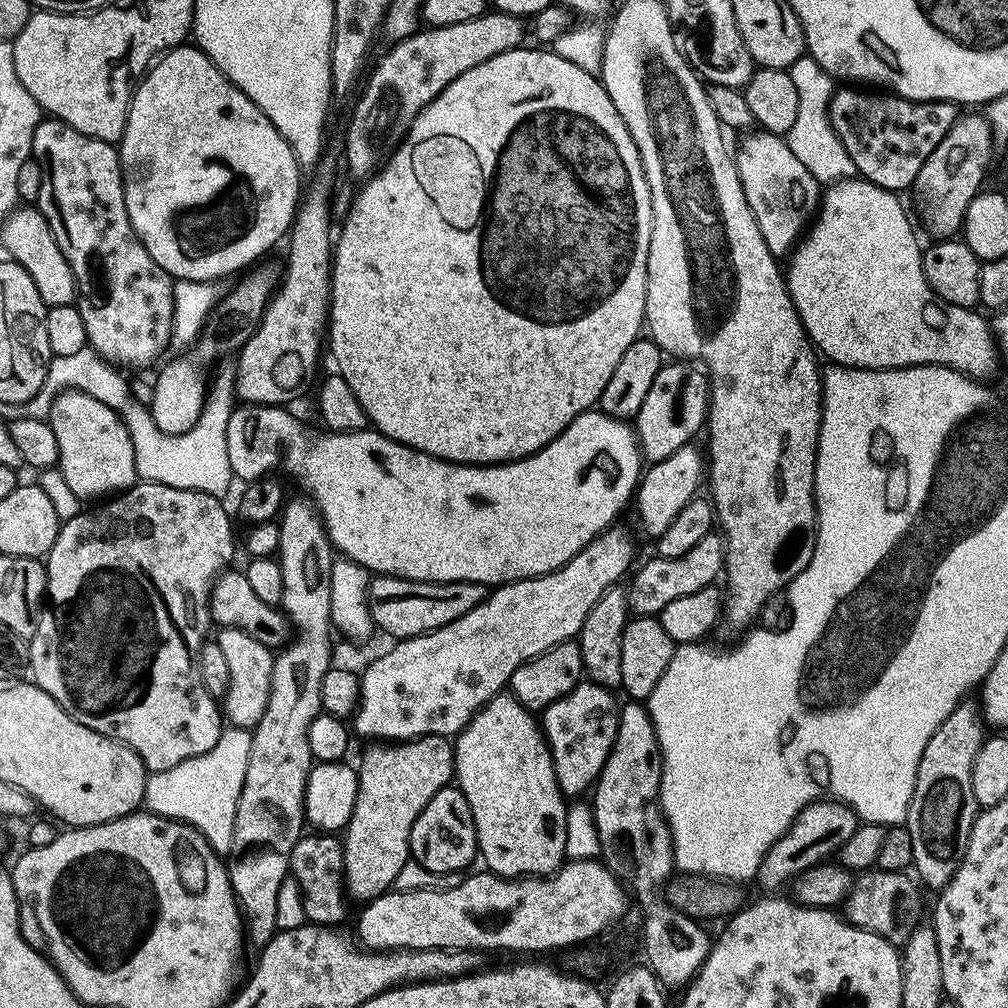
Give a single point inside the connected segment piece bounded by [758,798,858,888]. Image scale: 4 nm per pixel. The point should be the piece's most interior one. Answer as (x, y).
(819, 830)

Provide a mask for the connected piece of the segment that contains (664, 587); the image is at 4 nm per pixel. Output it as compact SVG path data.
M713 530L710 534L706 534L706 538L702 538L702 542L698 542L698 546L694 546L694 550L682 554L682 558L662 558L653 555L652 560L646 561L640 569L637 567L631 573L632 585L627 585L626 588L629 609L637 616L659 617L660 612L666 610L666 606L670 606L670 602L678 602L678 598L686 598L690 594L698 594L698 590L713 587L717 583L715 580L721 579L724 570L724 549L723 535L719 531Z

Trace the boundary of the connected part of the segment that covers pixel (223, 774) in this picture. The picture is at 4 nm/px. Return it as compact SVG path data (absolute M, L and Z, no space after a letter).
M225 727L218 742L206 754L198 754L170 770L151 773L144 782L144 804L153 816L181 820L197 828L217 854L231 849L234 814L246 778L246 762L252 745L252 732L247 728Z

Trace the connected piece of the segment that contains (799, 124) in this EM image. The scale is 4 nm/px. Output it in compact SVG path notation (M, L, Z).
M807 54L799 56L787 71L790 74L790 78L794 78L794 87L798 89L798 118L794 118L794 126L790 126L786 137L790 150L794 150L794 155L798 157L798 162L802 162L802 166L806 166L806 170L810 170L810 174L814 174L814 178L819 180L821 185L831 186L837 180L855 177L857 170L854 162L850 158L850 154L846 154L846 146L842 146L842 142L832 128L832 123L828 117L828 103L832 100L834 91L833 77L824 72L822 66L818 66L818 62L814 62L814 58Z

